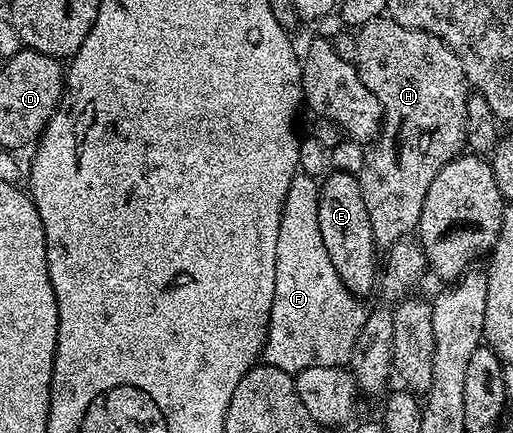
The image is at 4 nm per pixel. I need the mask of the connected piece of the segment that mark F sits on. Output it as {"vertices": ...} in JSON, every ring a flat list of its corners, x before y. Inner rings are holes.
{"vertices":[[299,170,288,186,280,218,275,256,275,296,269,312,263,360,289,375,310,366,337,368,348,365,369,311,365,302,352,296,334,272,319,231,319,192,318,179,305,170]]}

